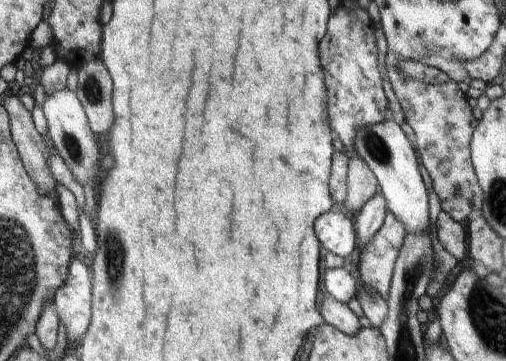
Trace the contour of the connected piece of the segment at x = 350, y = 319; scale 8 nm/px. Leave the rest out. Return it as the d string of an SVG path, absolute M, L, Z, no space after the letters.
M328 293L319 304L319 313L326 324L337 328L344 334L355 335L361 328L358 317L349 310L347 304L338 302Z

